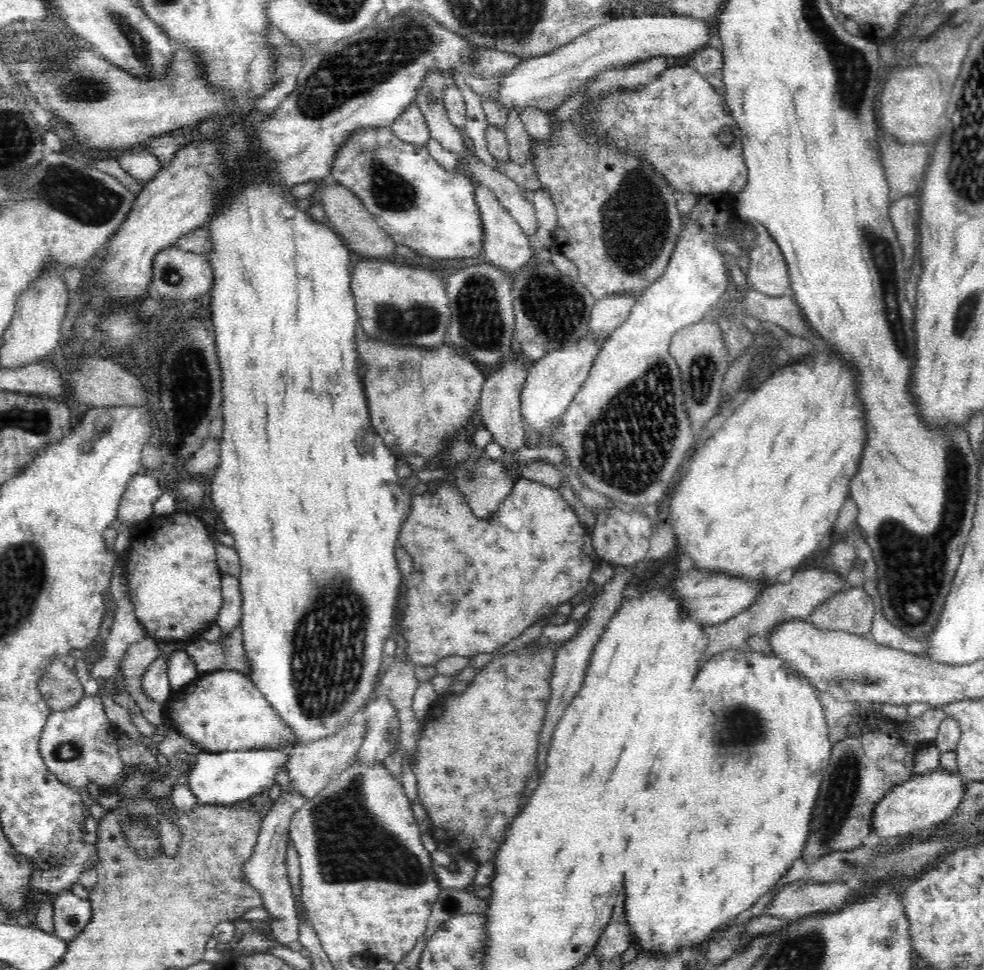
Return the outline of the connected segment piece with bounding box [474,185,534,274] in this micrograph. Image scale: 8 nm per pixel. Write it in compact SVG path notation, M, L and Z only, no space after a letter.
M477 185L475 187L476 205L480 211L480 220L482 221L482 246L484 258L490 265L499 267L503 274L509 274L518 270L522 266L529 264L533 260L533 253L530 249L530 243L526 239L526 233L519 226L518 221L504 208L497 199L497 196L489 188Z

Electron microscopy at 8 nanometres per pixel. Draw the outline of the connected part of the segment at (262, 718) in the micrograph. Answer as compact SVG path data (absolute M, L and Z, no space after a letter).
M224 669L218 672L210 672L210 676L194 680L179 691L172 691L168 701L164 705L166 713L165 722L178 729L180 734L192 739L200 750L209 753L218 753L236 750L248 750L250 748L271 748L292 742L294 735L292 729L278 717L274 707L266 701L256 685L238 670Z

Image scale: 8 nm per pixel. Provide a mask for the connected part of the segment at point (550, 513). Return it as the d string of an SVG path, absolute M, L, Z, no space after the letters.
M523 477L522 480L518 480L513 486L512 492L500 505L498 512L494 516L490 516L490 519L475 517L461 492L454 488L453 483L449 480L442 488L438 488L430 496L430 502L428 502L428 494L424 494L424 496L416 495L416 498L411 500L409 513L399 532L400 544L414 558L414 572L412 572L412 576L406 582L406 586L408 586L408 608L406 608L406 614L404 614L402 624L400 624L402 626L402 636L408 642L410 658L418 666L432 666L447 656L473 657L475 654L494 652L494 650L498 650L504 644L508 644L523 632L526 632L530 625L548 618L555 612L558 605L568 602L576 594L584 592L584 590L590 590L590 574L592 574L592 571L601 560L595 554L593 544L590 544L590 539L584 540L584 536L587 535L588 532L584 534L584 525L578 519L576 511L564 499L562 494L551 486L545 488L541 484L534 484L533 479L530 478L526 479Z

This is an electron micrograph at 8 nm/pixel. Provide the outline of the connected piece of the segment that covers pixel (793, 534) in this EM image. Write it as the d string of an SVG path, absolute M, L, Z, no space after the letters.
M816 356L802 360L798 364L790 364L780 370L780 378L766 380L754 394L748 394L746 402L734 410L732 418L726 420L726 424L712 436L704 436L705 443L698 444L693 449L693 456L685 475L680 482L671 486L668 491L670 504L668 504L668 522L670 522L672 534L674 534L675 547L682 546L678 553L690 552L690 560L698 564L700 571L708 571L709 574L722 574L729 578L750 578L750 580L770 580L782 582L784 577L800 566L820 546L822 539L830 534L834 520L838 518L840 508L844 500L850 496L849 486L852 476L858 472L860 456L866 443L866 427L864 427L864 413L862 405L857 397L856 385L851 368L845 368L845 363L836 360L834 356Z

